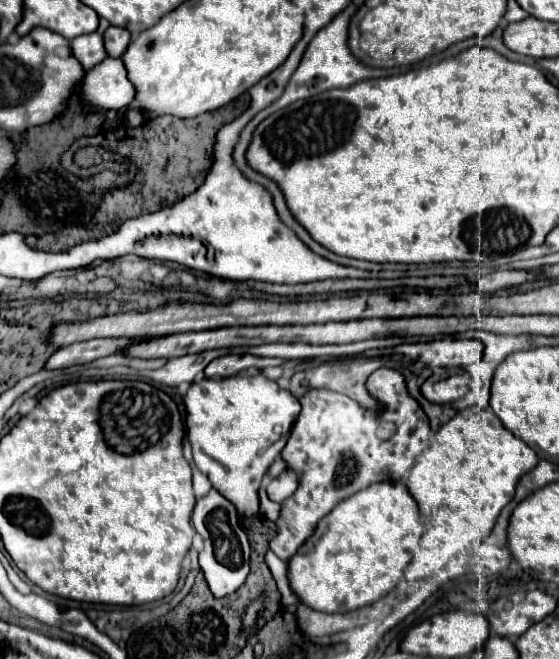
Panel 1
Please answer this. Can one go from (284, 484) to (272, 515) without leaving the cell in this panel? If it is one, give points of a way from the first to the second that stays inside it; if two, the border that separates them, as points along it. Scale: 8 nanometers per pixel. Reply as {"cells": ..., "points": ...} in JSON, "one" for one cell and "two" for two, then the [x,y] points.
{"cells":"two","points":[[265,485],[269,499],[271,501],[274,501],[275,503],[282,504]]}

